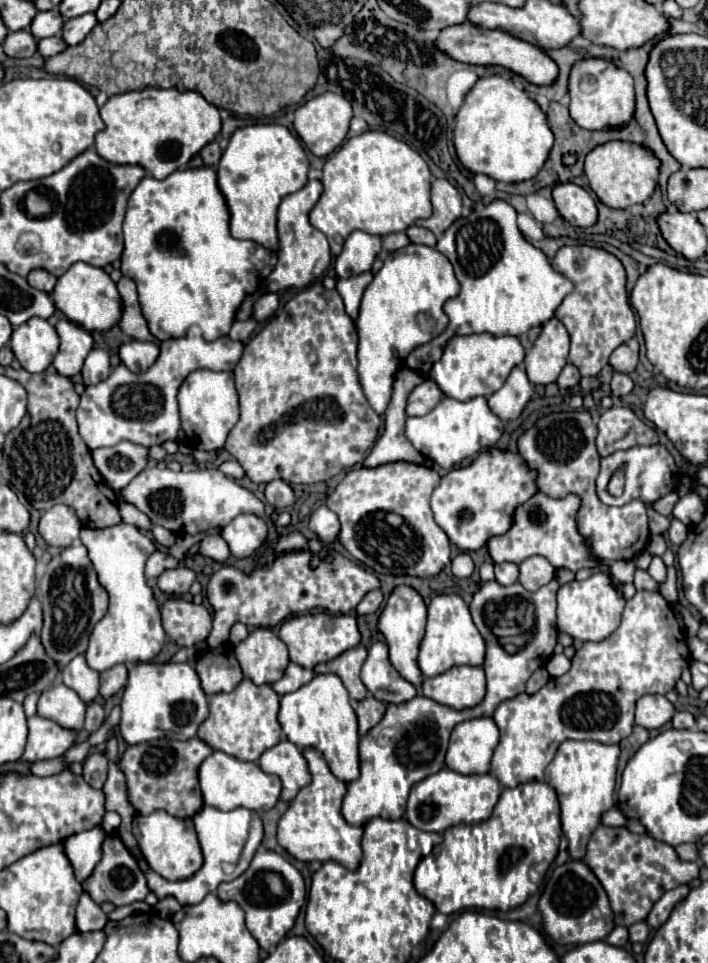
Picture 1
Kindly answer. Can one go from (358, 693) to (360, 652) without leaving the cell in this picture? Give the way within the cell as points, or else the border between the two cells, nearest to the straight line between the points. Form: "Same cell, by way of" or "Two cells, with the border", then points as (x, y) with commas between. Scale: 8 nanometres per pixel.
Same cell, by way of (354, 687)

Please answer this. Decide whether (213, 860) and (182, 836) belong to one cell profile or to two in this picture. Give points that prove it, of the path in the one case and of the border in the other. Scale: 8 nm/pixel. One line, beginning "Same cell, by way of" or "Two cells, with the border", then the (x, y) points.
Two cells, with the border (175, 881), (189, 879), (203, 865), (203, 853), (201, 852), (201, 847), (196, 835), (195, 825), (192, 821), (192, 818)

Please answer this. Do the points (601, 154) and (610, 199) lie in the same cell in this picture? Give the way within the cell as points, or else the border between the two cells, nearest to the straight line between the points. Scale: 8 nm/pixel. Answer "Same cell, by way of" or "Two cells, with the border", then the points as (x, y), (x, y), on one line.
Same cell, by way of (604, 176)

